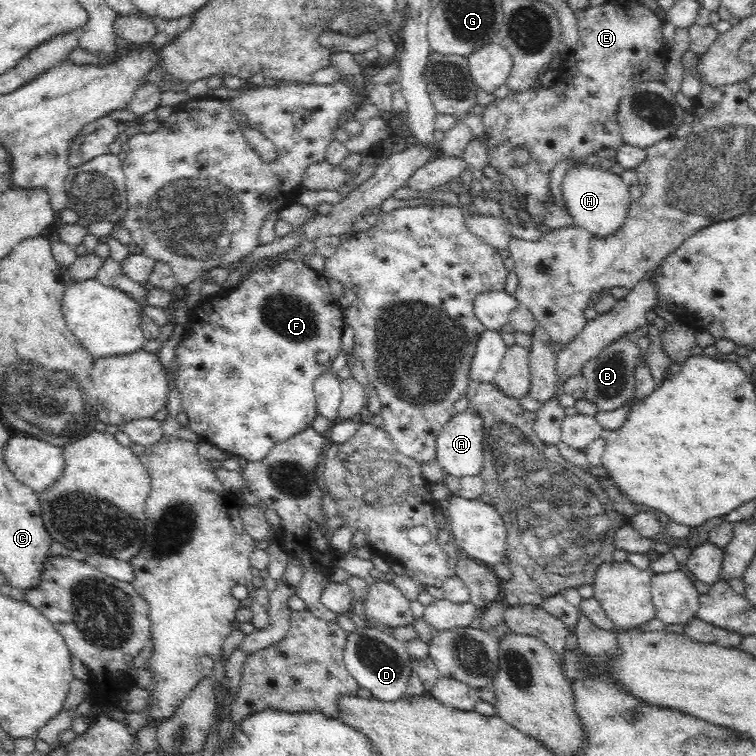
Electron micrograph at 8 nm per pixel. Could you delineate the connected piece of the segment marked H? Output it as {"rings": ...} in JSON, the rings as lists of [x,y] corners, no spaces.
{"rings":[[[574,161],[563,176],[561,185],[564,208],[578,227],[604,238],[616,232],[625,222],[631,200],[629,186],[622,175],[603,170],[595,164]]]}

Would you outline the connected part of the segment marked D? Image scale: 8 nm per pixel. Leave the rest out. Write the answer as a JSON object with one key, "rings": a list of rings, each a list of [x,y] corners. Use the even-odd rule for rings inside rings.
{"rings":[[[365,626],[353,633],[347,634],[347,645],[344,649],[343,659],[349,673],[357,683],[381,702],[395,702],[405,696],[406,686],[413,670],[412,658],[406,651],[406,644],[398,641],[392,635]]]}

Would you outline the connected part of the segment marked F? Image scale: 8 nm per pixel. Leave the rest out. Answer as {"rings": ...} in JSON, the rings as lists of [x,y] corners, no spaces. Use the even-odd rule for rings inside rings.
{"rings":[[[284,259],[273,266],[263,266],[250,273],[248,278],[239,283],[236,288],[204,297],[199,306],[190,310],[187,333],[177,344],[175,357],[172,360],[176,365],[174,376],[176,386],[178,386],[178,392],[182,396],[181,408],[188,416],[190,428],[202,441],[214,445],[232,457],[242,457],[247,463],[262,462],[277,443],[288,440],[288,438],[309,428],[318,414],[317,400],[313,389],[314,380],[320,377],[320,374],[331,370],[332,362],[341,349],[340,338],[342,338],[342,330],[345,326],[343,311],[338,300],[334,299],[328,281],[326,281],[322,272],[315,271],[302,261],[290,261],[290,259]],[[318,352],[326,352],[329,356],[328,362],[325,364],[318,362],[318,359],[316,359]]]}

